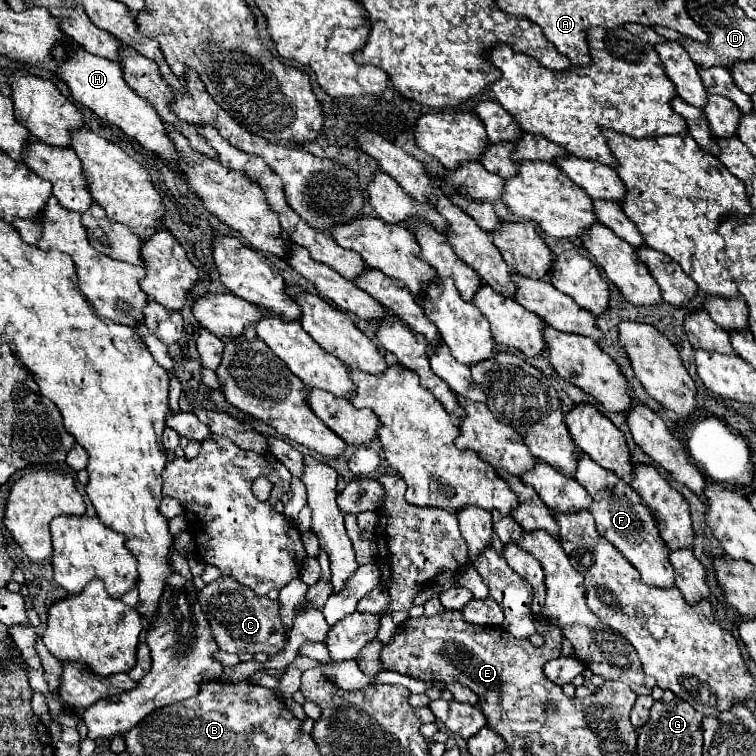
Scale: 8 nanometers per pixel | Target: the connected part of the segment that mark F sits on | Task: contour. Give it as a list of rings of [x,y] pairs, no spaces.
[[[585,453],[579,455],[575,479],[593,497],[593,505],[589,511],[595,517],[599,535],[605,537],[629,563],[633,563],[633,567],[637,567],[643,583],[663,589],[673,587],[675,583],[673,583],[673,565],[669,563],[669,549],[659,535],[653,513],[649,511],[647,505],[643,505],[641,497],[633,491],[633,487],[623,483],[617,475],[613,475],[613,471],[605,471],[597,463],[593,463],[593,459],[589,459],[589,455]]]

